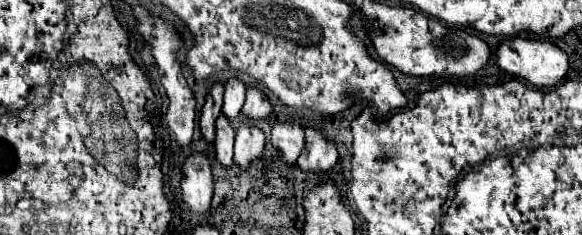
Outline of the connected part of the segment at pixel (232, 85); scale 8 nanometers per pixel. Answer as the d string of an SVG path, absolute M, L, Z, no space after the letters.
M232 77L226 81L226 91L224 91L224 107L222 107L222 113L234 121L240 117L240 109L244 105L244 93L246 93L246 85Z

